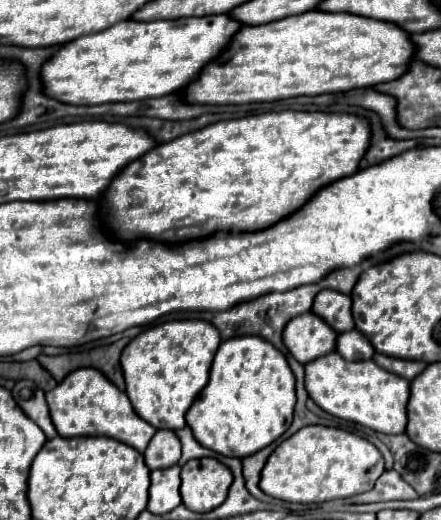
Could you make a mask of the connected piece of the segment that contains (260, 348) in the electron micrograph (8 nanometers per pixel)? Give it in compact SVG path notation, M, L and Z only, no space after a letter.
M237 336L221 342L207 386L187 410L195 440L225 456L249 456L275 442L293 420L295 378L285 356L259 336Z

